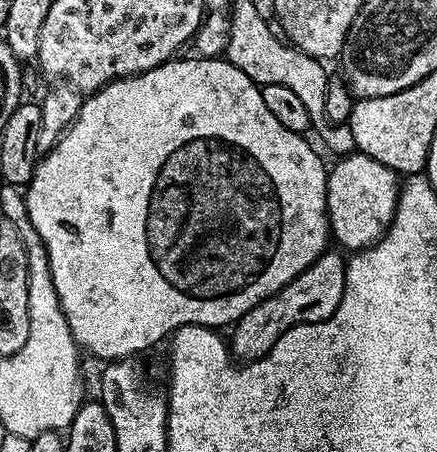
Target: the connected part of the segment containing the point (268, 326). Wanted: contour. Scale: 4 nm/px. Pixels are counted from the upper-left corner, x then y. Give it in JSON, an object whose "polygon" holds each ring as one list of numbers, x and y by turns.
{"polygon":[[330,253,322,254,312,266,305,268,301,276,297,276,281,292,261,300,257,308,249,308,245,316,241,316,230,327,229,349,232,359,240,363,255,362,263,358,277,344,277,340,289,328,300,326,306,322,320,322,333,312,337,312,337,304,341,304,341,296,345,292,345,276,347,275,347,263,331,262]]}

